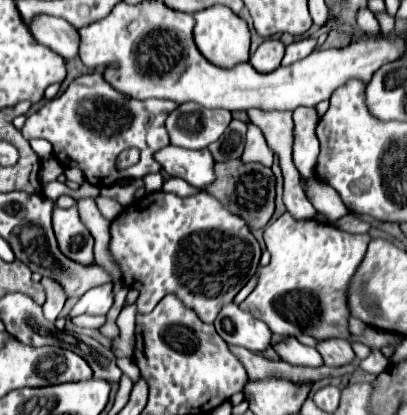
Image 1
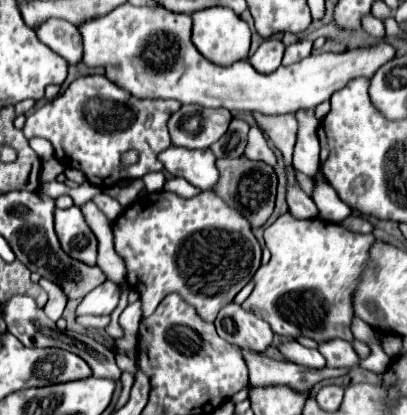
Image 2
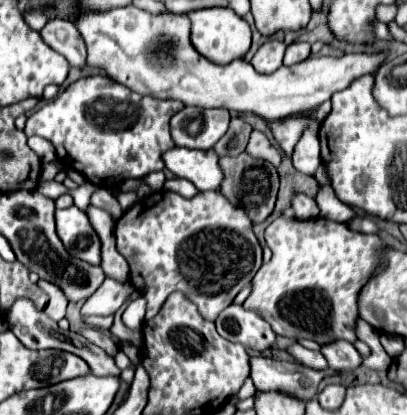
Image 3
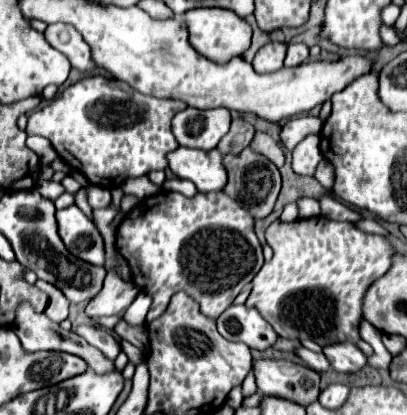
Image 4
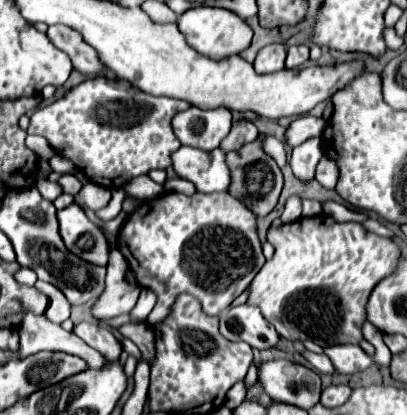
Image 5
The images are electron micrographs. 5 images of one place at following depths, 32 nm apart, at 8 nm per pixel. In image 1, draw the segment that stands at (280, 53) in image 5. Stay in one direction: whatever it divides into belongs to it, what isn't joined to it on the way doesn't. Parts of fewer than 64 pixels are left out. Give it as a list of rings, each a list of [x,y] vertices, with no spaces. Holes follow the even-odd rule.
[[[266,40],[258,46],[258,50],[250,56],[250,64],[258,70],[258,72],[274,72],[284,56],[284,44],[280,40]]]

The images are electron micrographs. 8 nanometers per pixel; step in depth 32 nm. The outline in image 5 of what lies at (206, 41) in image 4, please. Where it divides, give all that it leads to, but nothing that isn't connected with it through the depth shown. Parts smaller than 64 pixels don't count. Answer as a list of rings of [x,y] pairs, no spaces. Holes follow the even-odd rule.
[[[206,6],[192,8],[180,16],[178,26],[186,34],[186,40],[194,50],[214,60],[224,60],[228,56],[240,54],[250,46],[252,40],[252,28],[240,16],[224,8],[206,8]]]

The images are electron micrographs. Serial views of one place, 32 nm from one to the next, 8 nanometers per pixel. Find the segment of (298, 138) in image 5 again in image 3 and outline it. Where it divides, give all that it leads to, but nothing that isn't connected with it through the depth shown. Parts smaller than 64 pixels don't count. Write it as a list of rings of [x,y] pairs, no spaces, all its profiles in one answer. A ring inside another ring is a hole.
[[[288,116],[288,118],[280,118],[280,120],[264,120],[272,132],[274,144],[286,154],[292,156],[292,150],[296,146],[296,140],[304,128],[304,124],[308,124],[308,120],[304,118],[296,118],[296,116]]]

